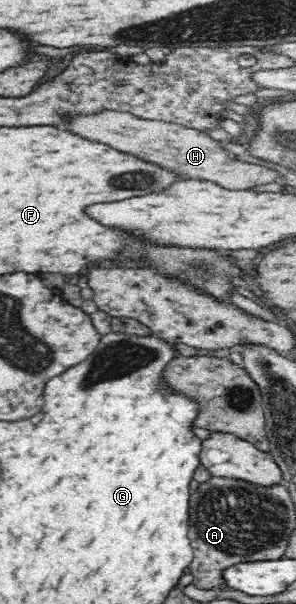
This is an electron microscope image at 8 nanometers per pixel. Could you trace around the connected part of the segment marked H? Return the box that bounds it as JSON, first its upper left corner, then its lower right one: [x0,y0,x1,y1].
[66,111,279,190]

